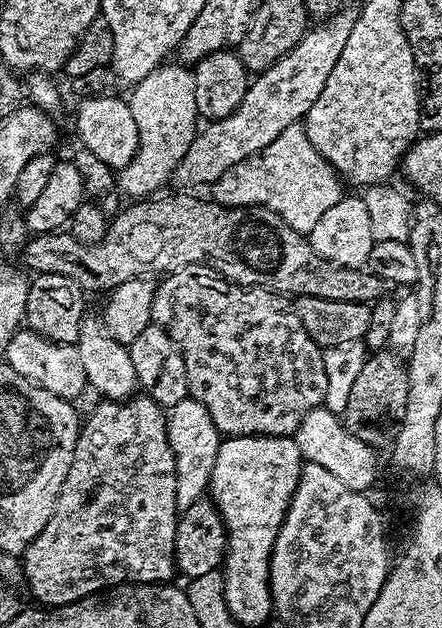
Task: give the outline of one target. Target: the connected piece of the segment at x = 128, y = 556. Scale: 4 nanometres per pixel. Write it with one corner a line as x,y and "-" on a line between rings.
132,397
122,401
103,401
92,416
85,419
80,426
77,445
73,449
73,461
69,465
69,473
65,473
65,485
61,485
61,493
57,497
57,505
53,509
53,517
49,517
49,525
41,529
35,540
27,546
21,556
25,587
31,590
36,604
46,605
54,609
67,603
77,603
89,595
100,594
112,587
125,583
167,583
176,578
175,569
175,530
180,517
177,505
177,477
175,476
175,458
169,445
167,417
164,408
157,406
146,397

